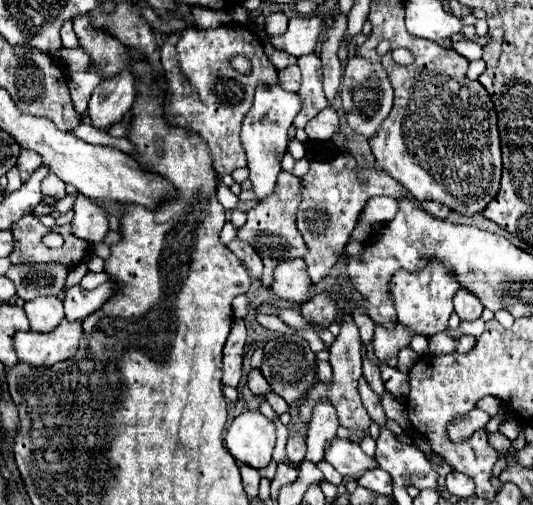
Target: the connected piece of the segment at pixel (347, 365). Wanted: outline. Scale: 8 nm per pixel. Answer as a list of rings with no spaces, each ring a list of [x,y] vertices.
[[[343,314],[343,324],[341,324],[341,332],[335,340],[335,344],[329,348],[331,352],[331,358],[329,358],[329,364],[333,368],[333,378],[331,382],[327,384],[321,384],[321,386],[313,386],[305,400],[301,402],[299,406],[299,418],[303,424],[309,424],[311,420],[311,414],[313,414],[313,408],[317,402],[321,400],[327,400],[335,406],[337,410],[337,418],[339,418],[339,426],[343,428],[349,428],[349,430],[369,430],[369,424],[371,424],[371,418],[369,414],[365,412],[365,406],[359,398],[359,392],[357,392],[357,380],[361,378],[361,340],[359,340],[359,330],[357,326],[353,324],[353,318]]]

